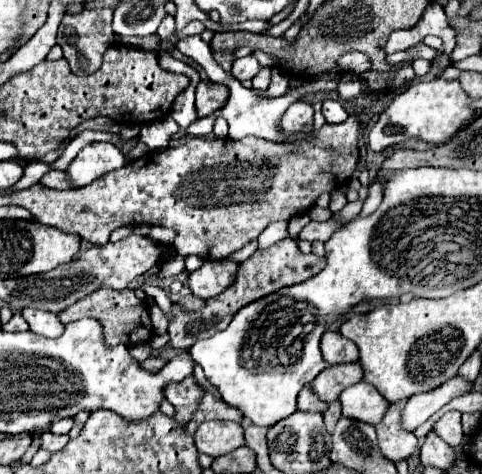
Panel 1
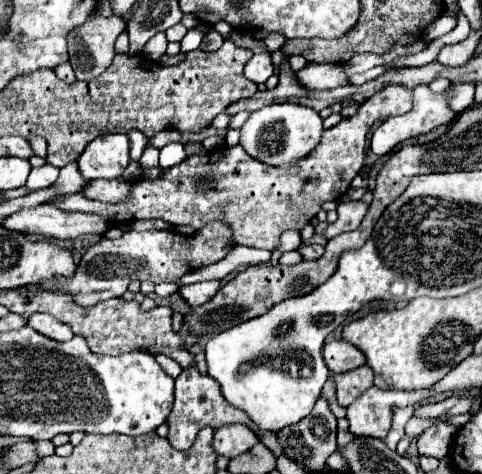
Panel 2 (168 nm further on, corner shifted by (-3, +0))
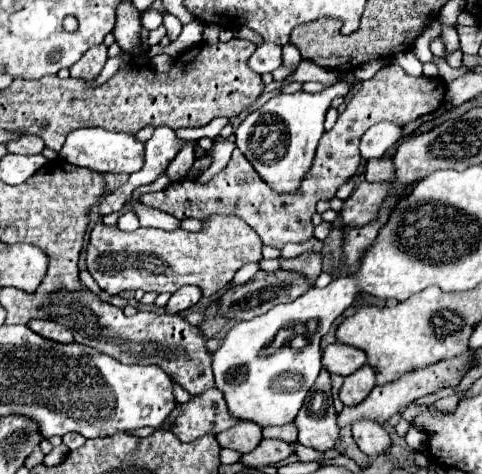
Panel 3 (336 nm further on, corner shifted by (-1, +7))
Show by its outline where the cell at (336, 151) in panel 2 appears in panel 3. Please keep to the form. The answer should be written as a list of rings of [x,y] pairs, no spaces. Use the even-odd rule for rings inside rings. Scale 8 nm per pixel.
[[[395,64],[381,68],[371,80],[365,80],[361,84],[359,92],[347,102],[345,112],[339,114],[335,126],[321,136],[311,168],[301,180],[301,186],[291,194],[275,192],[265,180],[261,180],[261,176],[255,172],[243,152],[233,150],[227,168],[215,174],[209,182],[201,184],[197,182],[197,178],[181,178],[179,182],[171,182],[161,192],[143,194],[141,202],[151,208],[163,210],[179,220],[203,220],[209,214],[235,214],[259,234],[265,246],[279,250],[289,242],[307,242],[313,238],[311,216],[315,214],[315,204],[319,200],[331,200],[337,188],[355,174],[359,166],[359,140],[365,130],[381,120],[395,120],[407,124],[411,120],[417,120],[419,116],[431,114],[441,106],[445,90],[447,86],[441,78],[413,78],[407,76],[403,68]]]

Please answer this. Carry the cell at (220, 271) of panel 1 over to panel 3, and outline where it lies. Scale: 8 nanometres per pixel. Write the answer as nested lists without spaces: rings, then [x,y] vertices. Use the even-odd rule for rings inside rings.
[[[181,286],[167,302],[167,312],[169,314],[177,314],[181,310],[191,308],[193,304],[197,304],[201,298],[201,290],[199,286]]]

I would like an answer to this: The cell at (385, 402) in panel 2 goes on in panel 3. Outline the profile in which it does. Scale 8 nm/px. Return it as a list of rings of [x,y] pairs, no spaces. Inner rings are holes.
[[[359,420],[351,426],[351,430],[353,430],[353,438],[357,446],[367,456],[377,456],[391,446],[391,438],[387,430],[377,420]]]

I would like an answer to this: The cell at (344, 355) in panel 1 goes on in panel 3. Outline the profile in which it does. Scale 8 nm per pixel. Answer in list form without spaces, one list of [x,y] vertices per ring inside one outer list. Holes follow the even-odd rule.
[[[341,342],[329,344],[323,350],[323,366],[331,372],[331,374],[339,374],[339,376],[347,376],[353,374],[357,368],[361,368],[367,362],[365,352]]]

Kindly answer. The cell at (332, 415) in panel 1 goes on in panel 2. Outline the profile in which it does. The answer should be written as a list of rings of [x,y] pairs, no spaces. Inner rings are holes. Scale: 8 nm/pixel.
[[[339,419],[339,433],[337,433],[337,445],[339,445],[339,449],[343,449],[345,445],[349,445],[351,441],[353,441],[353,435],[349,433],[347,419]]]

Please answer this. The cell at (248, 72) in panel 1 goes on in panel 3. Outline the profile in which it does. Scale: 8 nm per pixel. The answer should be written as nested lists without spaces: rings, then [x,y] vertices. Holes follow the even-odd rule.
[[[265,42],[265,44],[257,46],[257,50],[253,52],[253,56],[249,58],[247,64],[257,74],[273,72],[275,68],[281,66],[281,46],[279,44],[271,44],[271,42]]]

